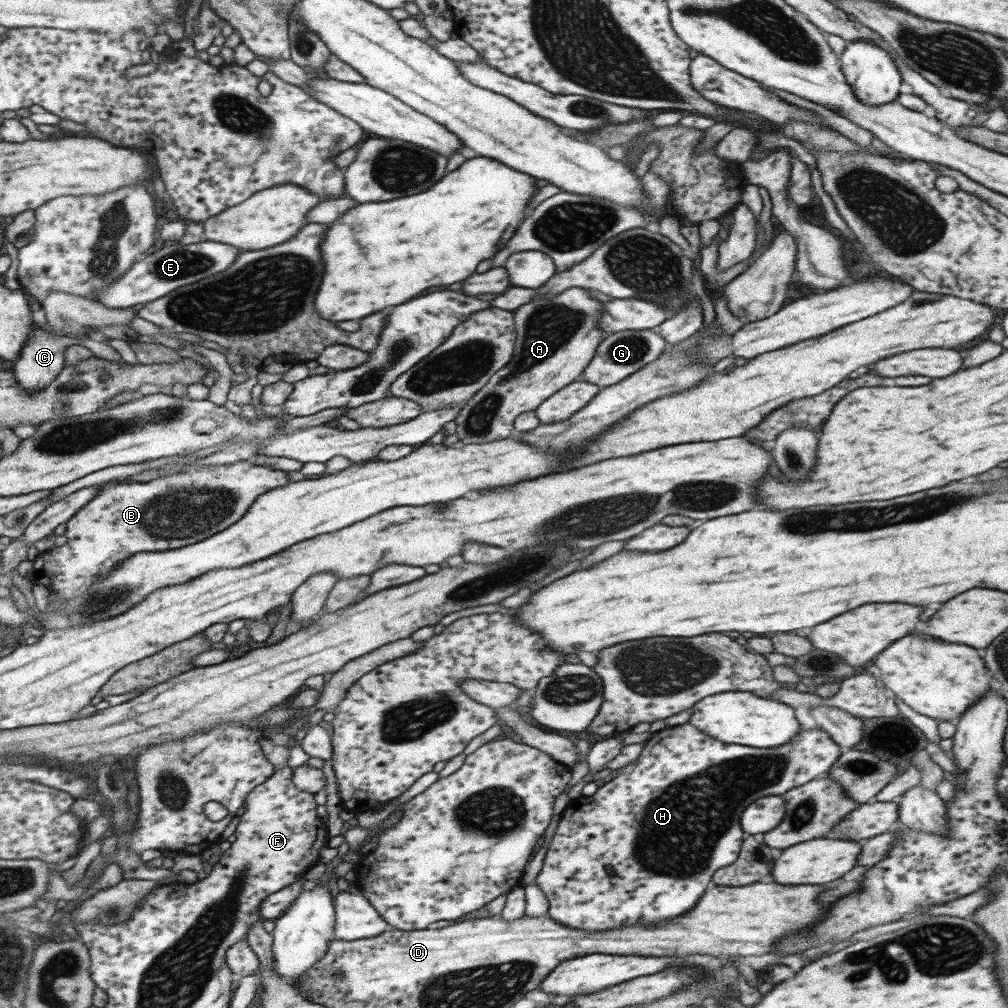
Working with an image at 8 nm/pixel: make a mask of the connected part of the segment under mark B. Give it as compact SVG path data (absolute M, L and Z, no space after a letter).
M250 459L222 465L189 465L185 472L165 475L151 482L106 483L99 496L93 498L82 511L77 512L66 523L65 535L68 542L39 554L35 559L34 572L39 576L38 584L51 588L57 596L51 599L47 610L53 610L53 614L64 613L69 599L82 595L95 581L104 579L121 562L134 554L181 549L223 532L247 515L261 494L289 484L287 472L254 464Z

